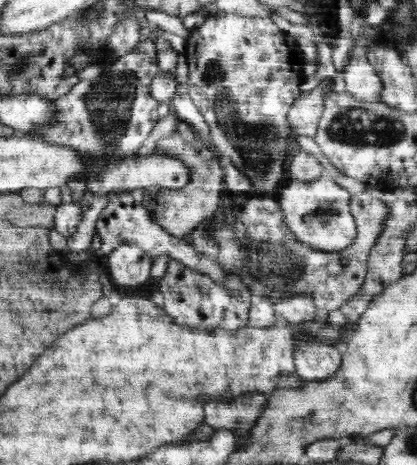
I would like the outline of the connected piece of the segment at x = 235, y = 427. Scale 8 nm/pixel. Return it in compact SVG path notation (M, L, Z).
M252 393L250 396L240 396L238 402L210 402L204 406L204 420L213 429L234 431L236 448L249 441L249 430L255 425L261 415L267 398L266 394Z

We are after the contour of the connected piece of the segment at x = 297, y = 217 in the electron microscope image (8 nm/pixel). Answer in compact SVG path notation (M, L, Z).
M328 174L312 181L290 179L280 190L278 203L284 212L284 223L288 230L296 235L300 243L312 250L338 252L347 249L356 238L356 218L352 217L350 194L328 180Z

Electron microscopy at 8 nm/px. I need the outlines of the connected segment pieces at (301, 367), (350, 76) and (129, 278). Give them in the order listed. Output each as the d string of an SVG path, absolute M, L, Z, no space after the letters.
M300 335L295 354L295 374L307 382L320 382L330 378L340 366L341 353L320 339Z
M366 58L350 59L344 69L347 93L358 101L381 103L383 83Z
M137 245L114 247L108 254L108 274L114 286L138 286L149 281L152 257Z

